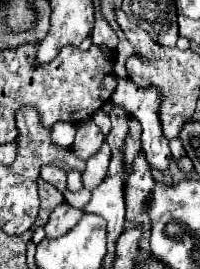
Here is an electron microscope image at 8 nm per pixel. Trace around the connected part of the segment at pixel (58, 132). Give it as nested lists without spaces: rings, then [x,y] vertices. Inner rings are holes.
[[[57,122],[51,128],[51,140],[61,148],[71,148],[75,138],[75,126],[69,122]]]

